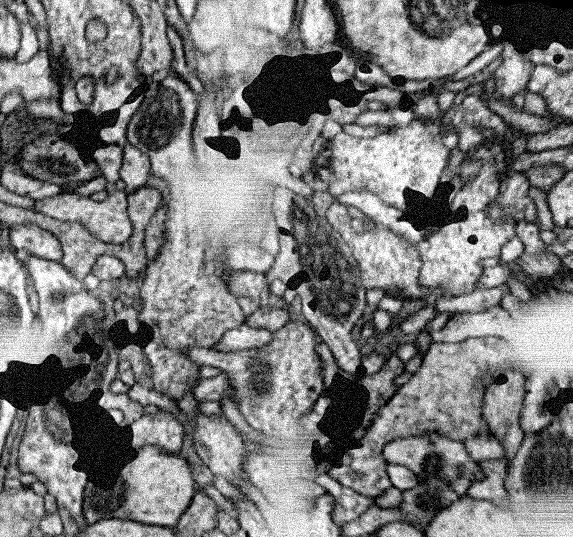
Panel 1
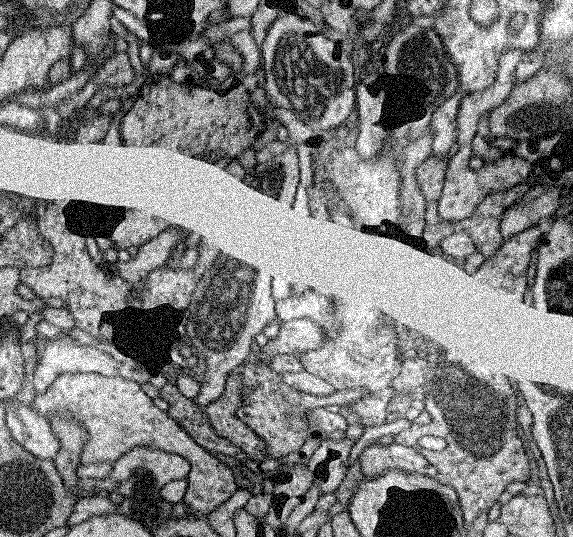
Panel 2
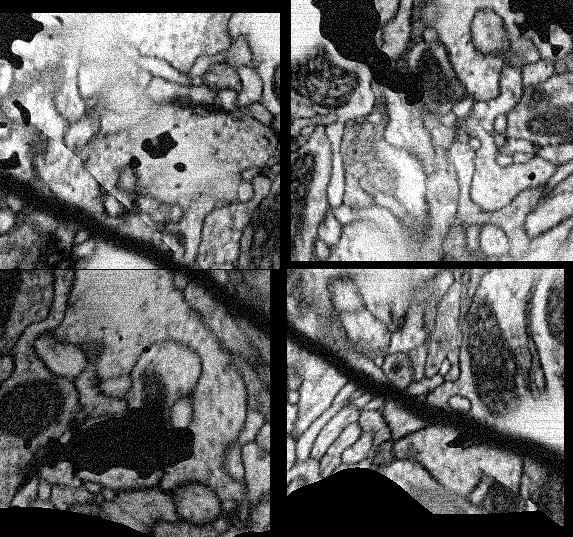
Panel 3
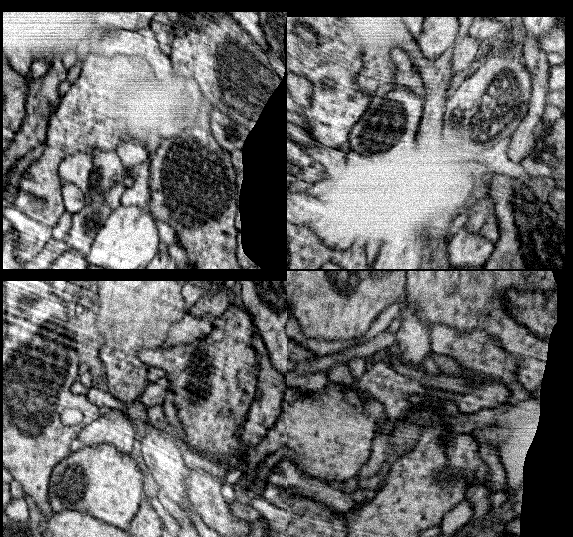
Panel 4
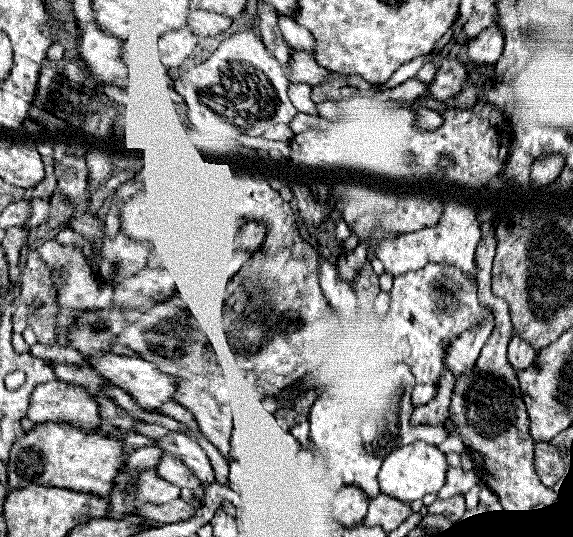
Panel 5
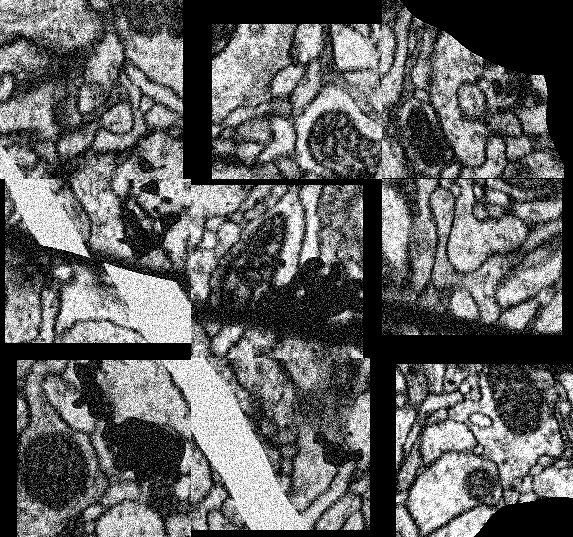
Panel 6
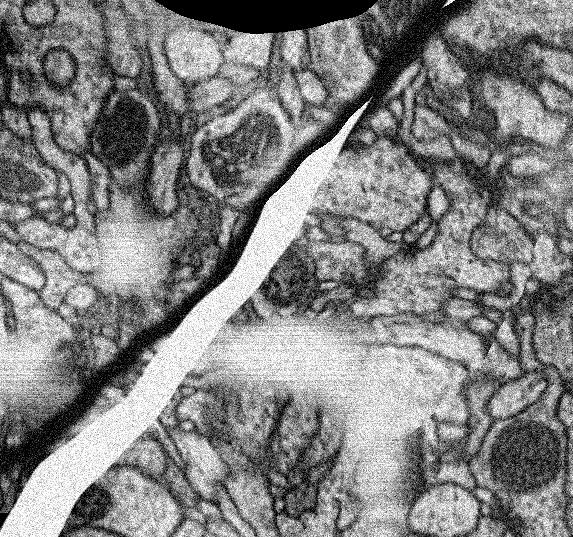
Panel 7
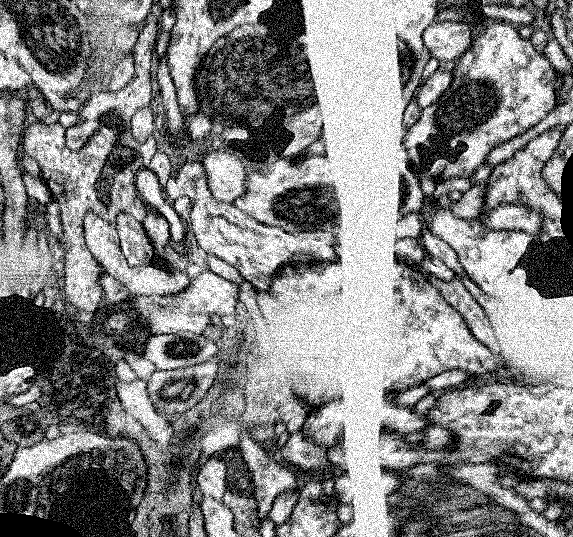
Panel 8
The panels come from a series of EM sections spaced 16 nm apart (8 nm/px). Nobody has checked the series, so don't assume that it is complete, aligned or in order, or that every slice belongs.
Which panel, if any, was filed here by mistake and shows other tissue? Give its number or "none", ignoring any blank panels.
8

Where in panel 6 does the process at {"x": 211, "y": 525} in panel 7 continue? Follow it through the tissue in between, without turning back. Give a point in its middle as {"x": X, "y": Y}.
{"x": 331, "y": 520}

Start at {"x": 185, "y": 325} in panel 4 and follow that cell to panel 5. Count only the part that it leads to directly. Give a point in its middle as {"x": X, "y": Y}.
{"x": 153, "y": 284}

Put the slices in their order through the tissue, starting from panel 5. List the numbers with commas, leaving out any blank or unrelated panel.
5, 3, 6, 7, 2, 1, 4

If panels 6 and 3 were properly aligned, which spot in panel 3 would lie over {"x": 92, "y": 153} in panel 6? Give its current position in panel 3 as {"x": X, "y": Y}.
{"x": 101, "y": 140}

